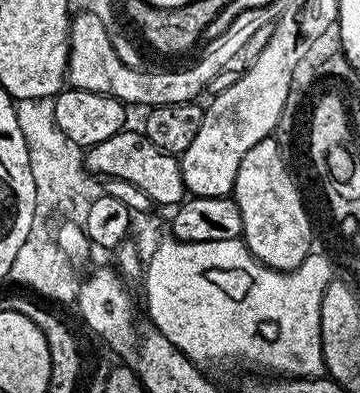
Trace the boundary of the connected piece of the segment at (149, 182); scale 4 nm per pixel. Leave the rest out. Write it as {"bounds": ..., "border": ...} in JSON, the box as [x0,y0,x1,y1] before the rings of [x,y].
{"bounds":[85,130,188,206],"border":[[[124,130],[113,134],[113,138],[105,138],[105,142],[97,142],[85,152],[88,172],[99,178],[119,178],[137,186],[137,190],[145,190],[155,206],[178,206],[188,195],[179,161],[180,157],[170,156],[165,150],[153,146],[153,142],[149,142],[149,138],[139,130]]]}

